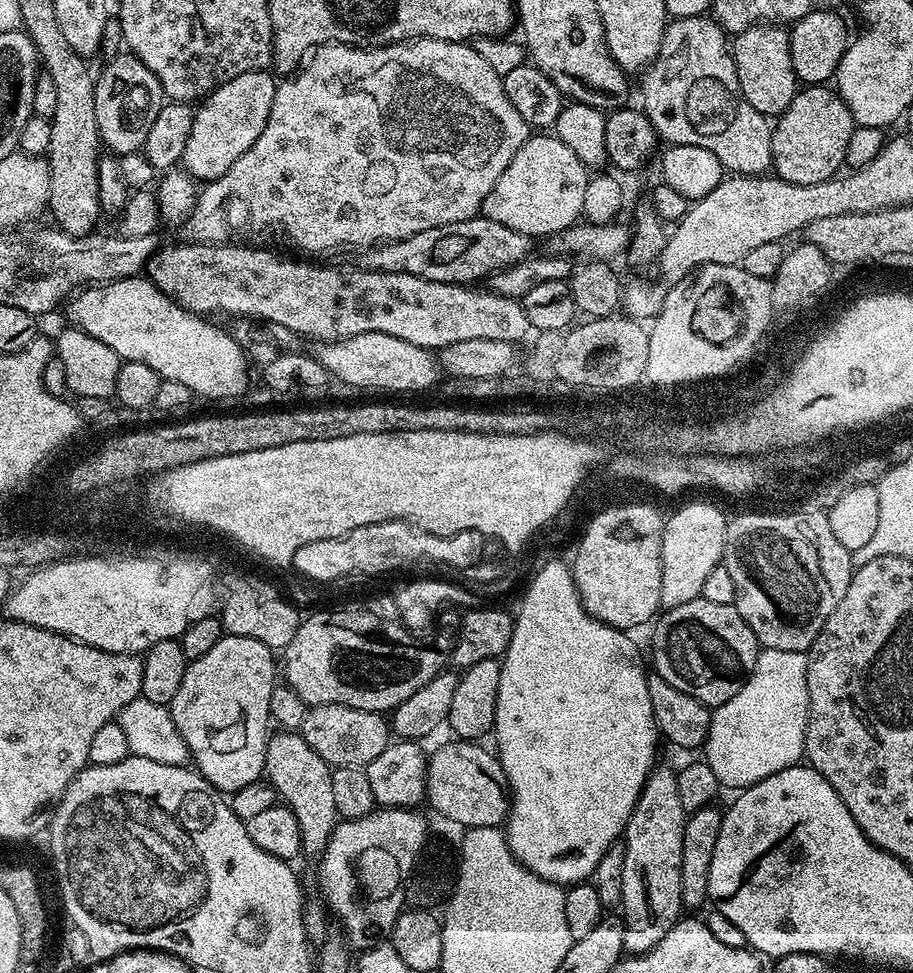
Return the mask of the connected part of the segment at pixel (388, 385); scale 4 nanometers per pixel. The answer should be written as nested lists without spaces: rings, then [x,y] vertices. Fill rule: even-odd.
[[[367,332],[357,336],[346,336],[339,340],[320,342],[315,345],[314,355],[322,362],[322,366],[339,383],[348,384],[355,390],[361,388],[377,388],[380,392],[420,392],[423,388],[432,387],[436,379],[442,376],[442,369],[427,348],[419,348],[402,338],[394,338],[381,332]]]

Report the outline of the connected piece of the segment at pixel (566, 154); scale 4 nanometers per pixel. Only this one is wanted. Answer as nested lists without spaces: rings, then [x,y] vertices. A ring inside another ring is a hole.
[[[532,134],[516,151],[510,166],[498,174],[494,190],[486,194],[482,214],[502,222],[502,226],[510,226],[510,230],[518,230],[518,234],[551,238],[581,219],[589,179],[589,169],[566,142],[554,134]]]

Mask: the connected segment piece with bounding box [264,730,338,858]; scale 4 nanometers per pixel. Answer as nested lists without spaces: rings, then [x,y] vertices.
[[[294,730],[277,733],[269,737],[264,772],[279,797],[295,814],[299,823],[301,851],[306,856],[318,858],[323,855],[338,822],[334,793],[331,791],[332,768],[305,742],[301,733]]]

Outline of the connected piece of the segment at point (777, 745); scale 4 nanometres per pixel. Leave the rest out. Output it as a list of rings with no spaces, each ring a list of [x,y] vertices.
[[[765,648],[757,655],[756,670],[752,676],[725,704],[712,712],[708,738],[702,749],[710,770],[725,789],[743,790],[759,780],[770,778],[792,765],[799,765],[804,756],[804,735],[808,725],[808,673],[809,657],[802,652]]]

